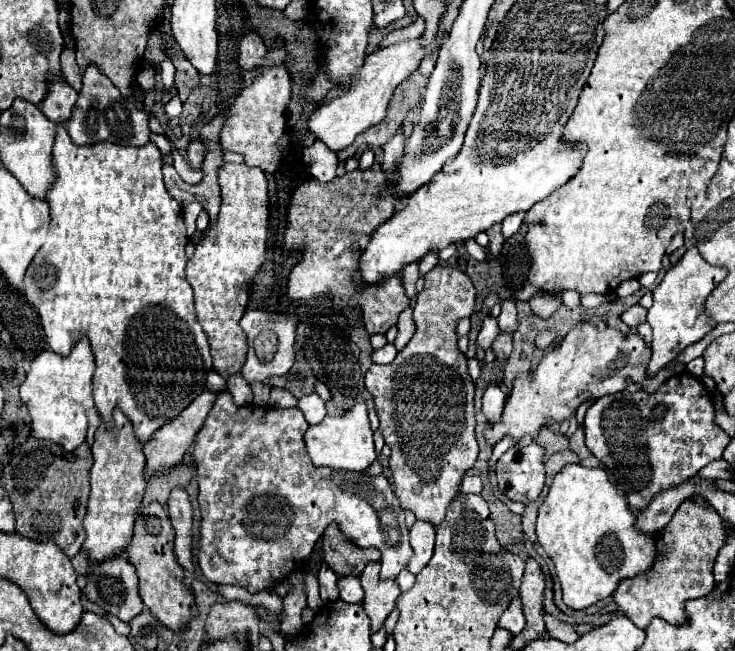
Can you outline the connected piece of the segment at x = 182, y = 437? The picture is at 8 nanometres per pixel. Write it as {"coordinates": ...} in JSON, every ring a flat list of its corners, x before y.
{"coordinates":[[210,390,202,392,188,408,182,410,182,414,180,414,178,418,174,418,172,422,164,424,164,426,158,430,158,434,154,434,154,436,150,438,150,442,146,442,146,446,144,446,144,456,146,456,146,472,148,472,148,474,162,472,162,470,172,468,172,466,178,466,178,464,182,462,182,458,184,458,184,454,188,452,188,448,194,444,194,438,196,438,198,430,202,428,202,424,204,424,204,420,206,420,206,414,210,412,210,408,212,408,212,404,214,404,214,398,216,398,214,392,210,392]]}

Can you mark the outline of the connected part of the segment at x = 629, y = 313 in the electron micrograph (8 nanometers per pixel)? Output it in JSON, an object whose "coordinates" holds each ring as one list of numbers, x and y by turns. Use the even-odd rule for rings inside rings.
{"coordinates":[[636,304,636,306,628,308,620,318,622,318,622,322,628,324,630,328,636,328,638,324,642,324,642,322,646,320,646,308,642,308,640,304]]}

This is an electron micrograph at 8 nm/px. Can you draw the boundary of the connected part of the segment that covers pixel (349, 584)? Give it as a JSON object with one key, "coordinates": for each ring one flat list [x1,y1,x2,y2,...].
{"coordinates":[[340,578,338,588,340,588,340,598,342,600,346,600,350,604,362,604,364,590,362,590,358,578]]}

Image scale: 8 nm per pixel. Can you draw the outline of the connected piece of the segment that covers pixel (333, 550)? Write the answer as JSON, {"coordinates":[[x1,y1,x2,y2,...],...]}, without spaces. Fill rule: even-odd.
{"coordinates":[[330,524,324,532,322,540,322,550,324,550,324,560,326,564,338,574,338,576,358,576,362,574,364,566,368,562,380,562,380,550,376,548,358,548,346,536,340,532,336,524]]}

